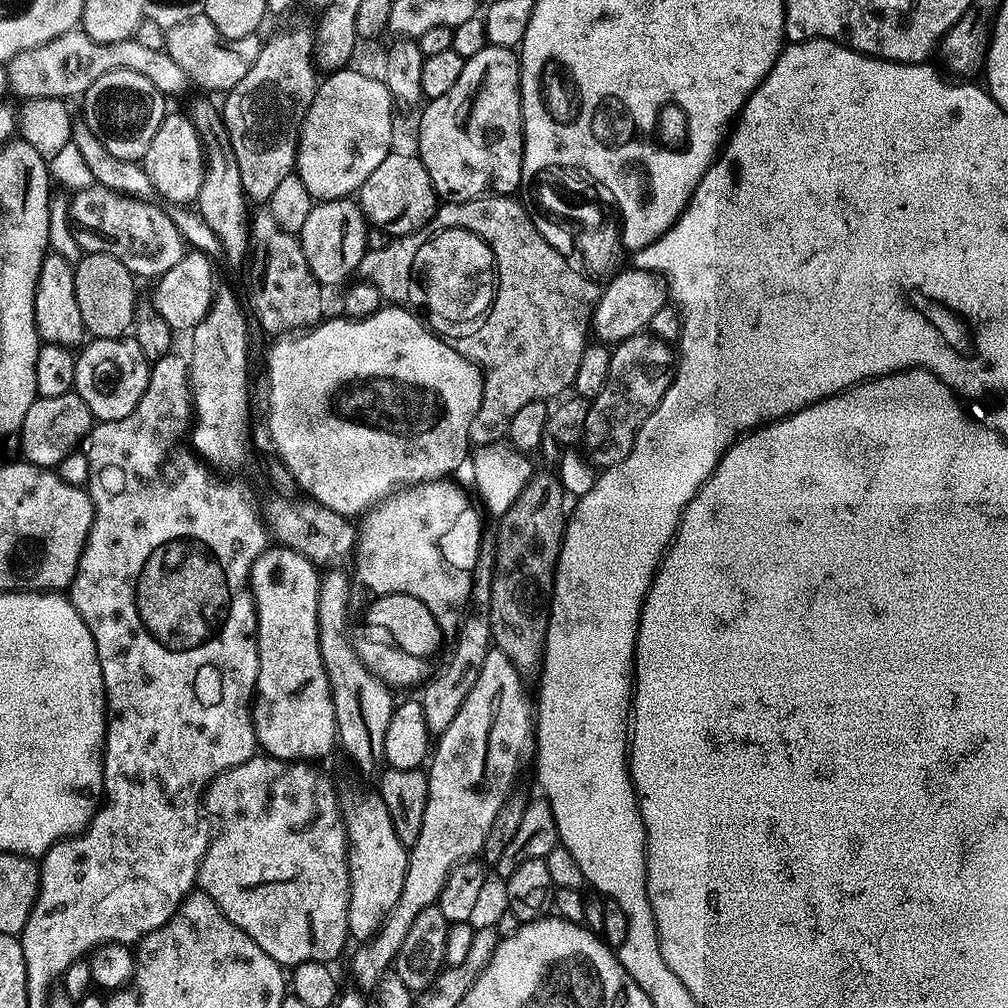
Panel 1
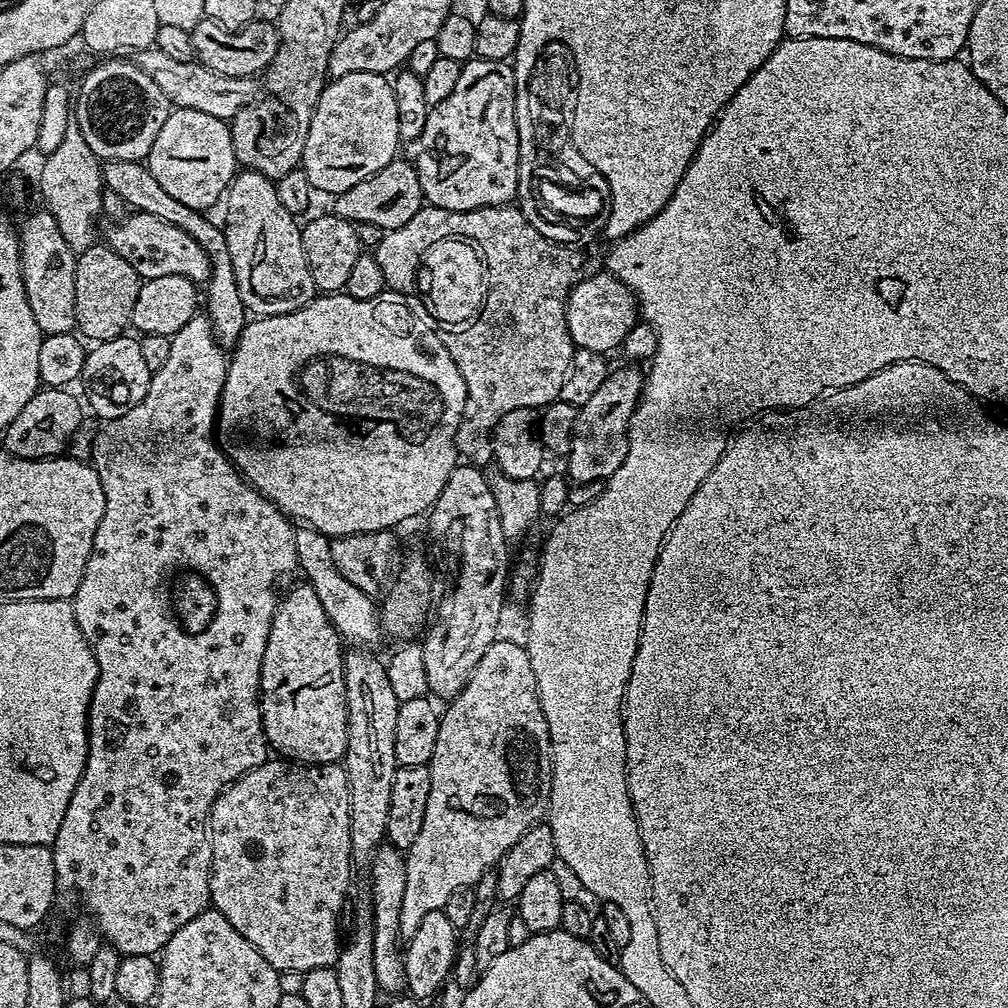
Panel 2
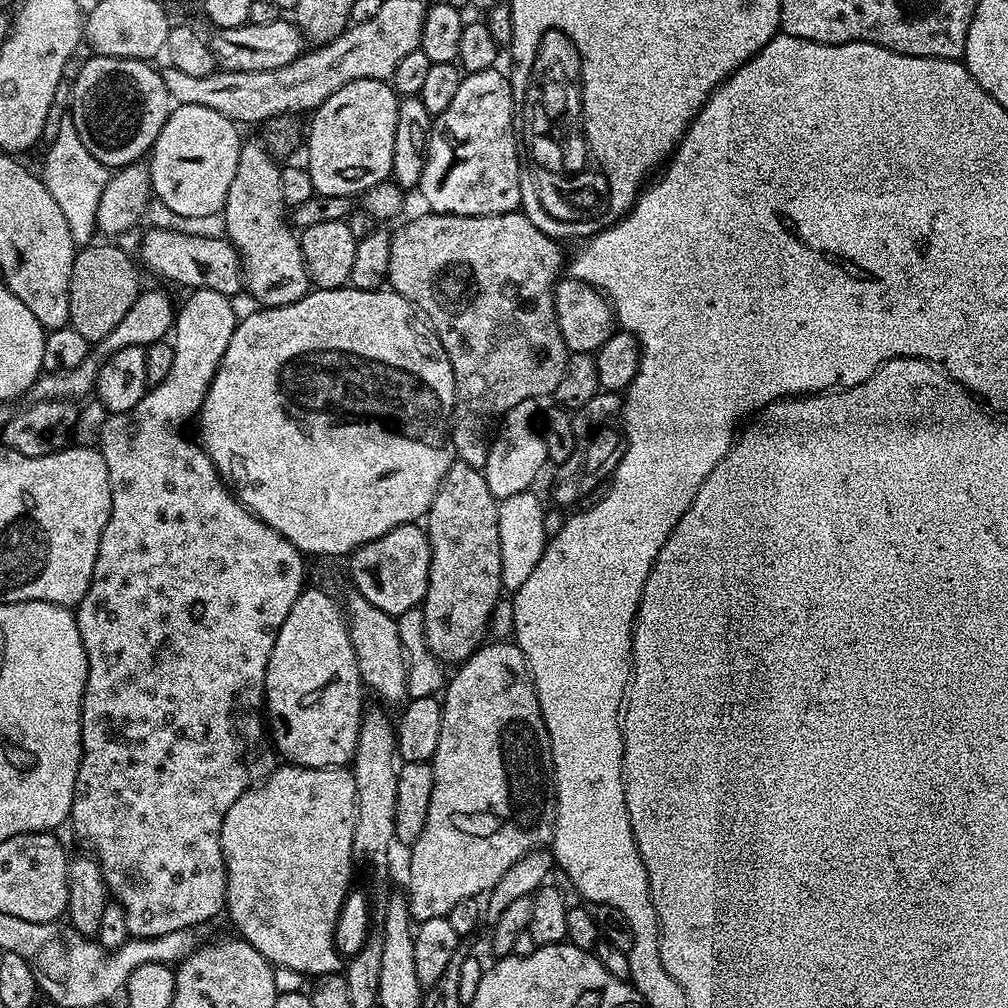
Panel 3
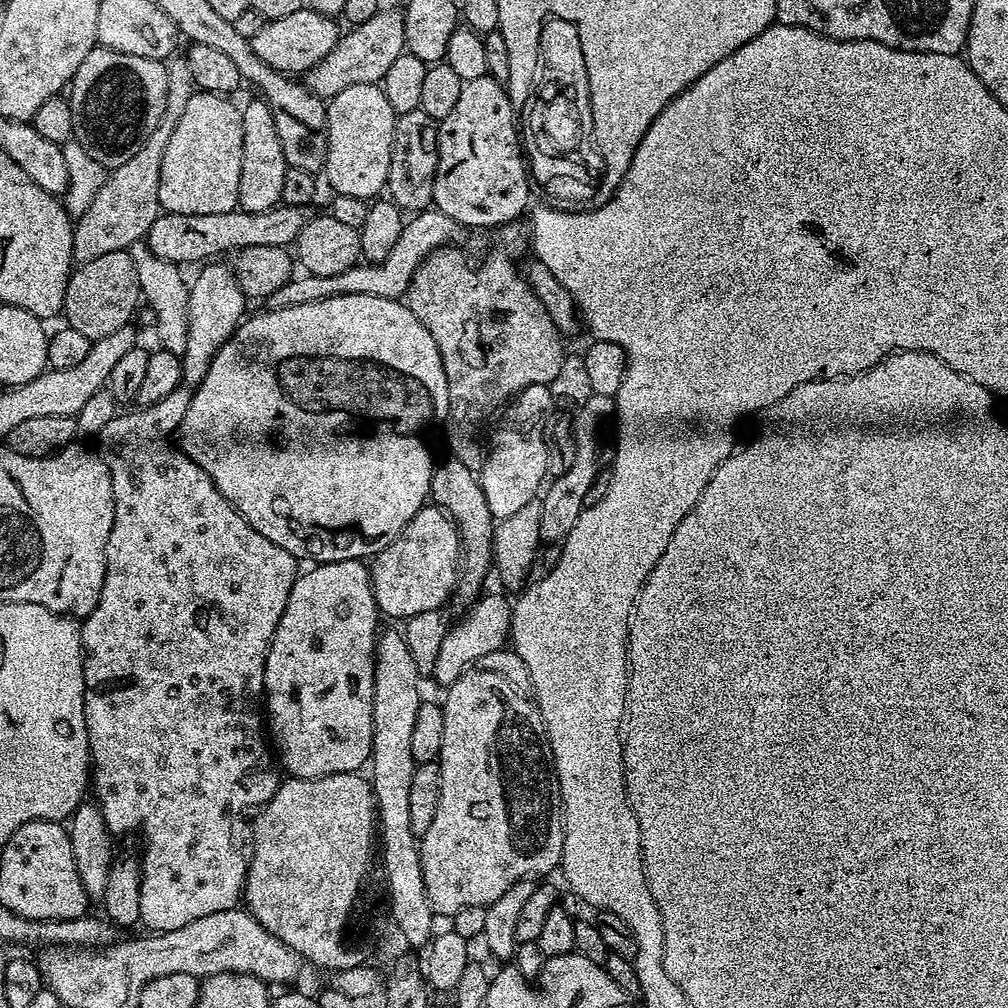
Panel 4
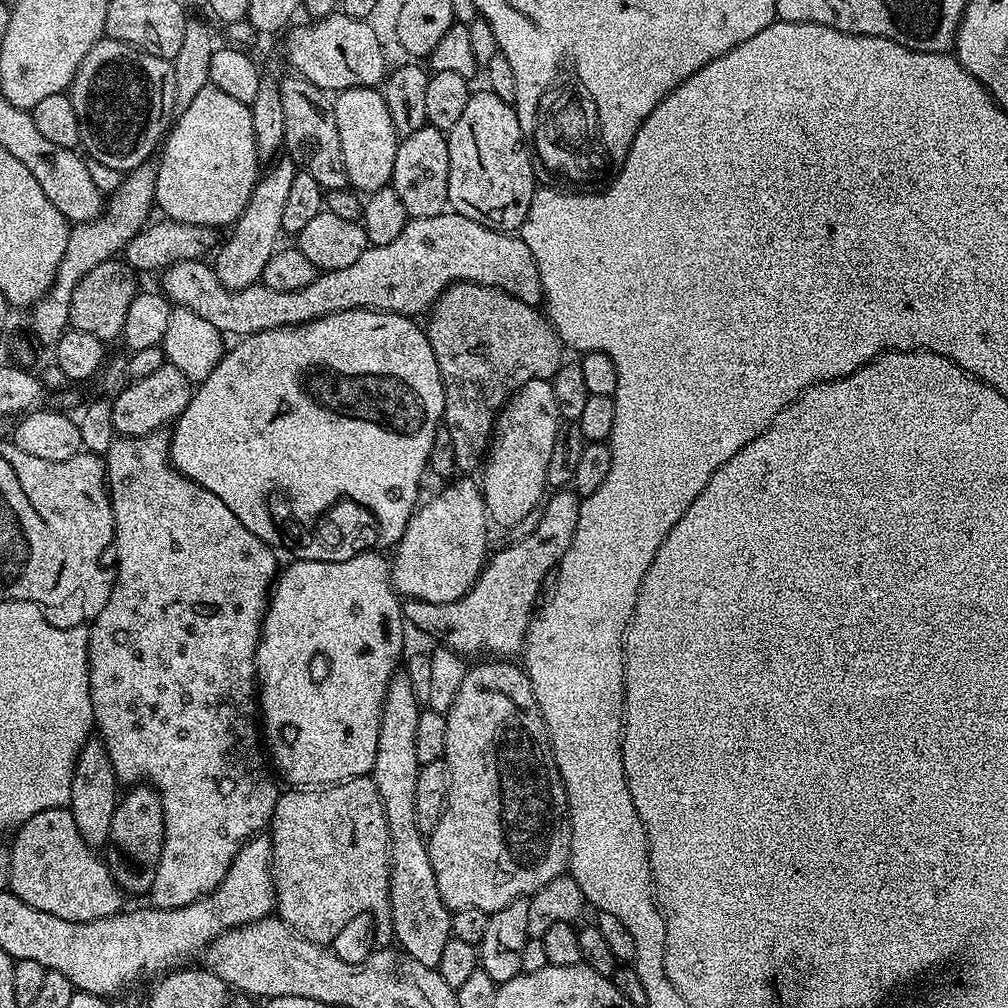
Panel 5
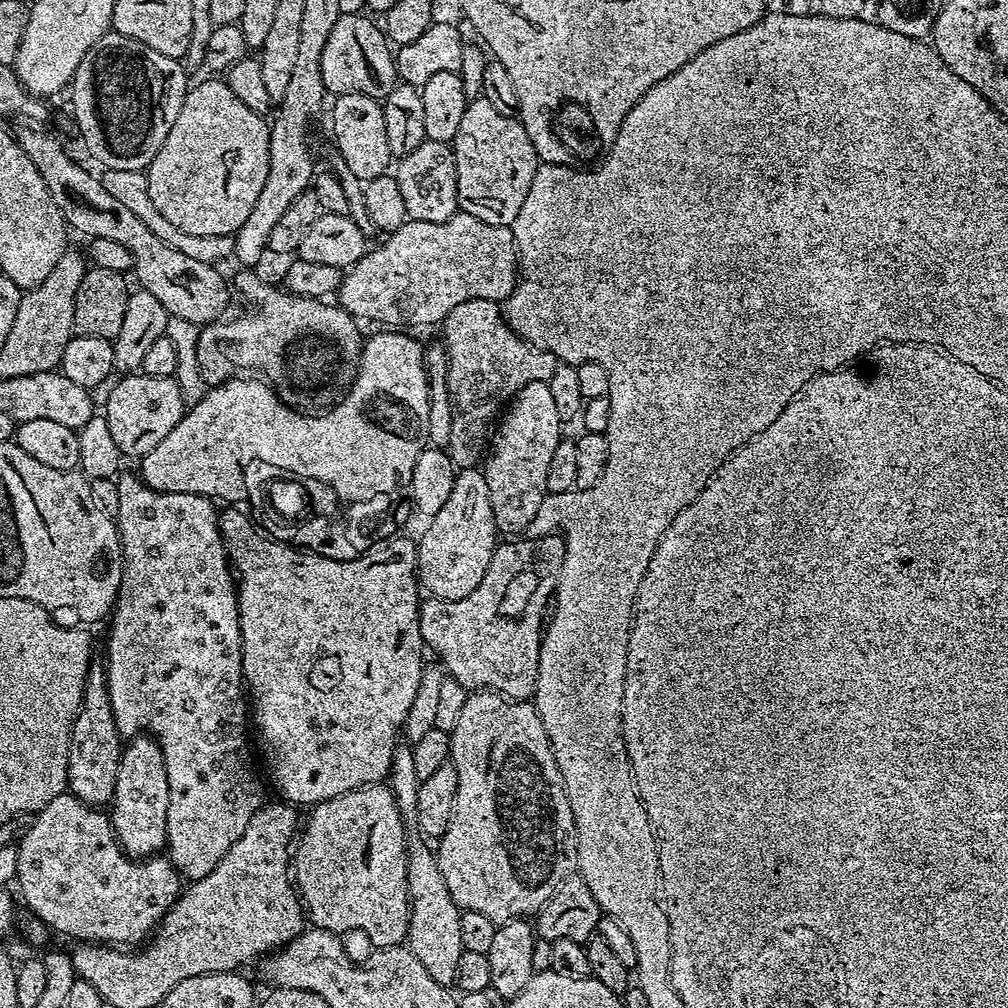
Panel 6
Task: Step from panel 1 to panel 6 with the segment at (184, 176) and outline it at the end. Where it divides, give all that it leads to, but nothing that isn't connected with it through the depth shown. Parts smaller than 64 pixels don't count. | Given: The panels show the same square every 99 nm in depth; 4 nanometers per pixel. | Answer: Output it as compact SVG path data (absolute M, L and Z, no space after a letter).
M208 79L212 80L189 87L182 110L178 110L178 118L174 118L174 126L170 126L166 142L162 142L162 150L158 150L146 173L150 198L171 225L186 234L231 236L250 218L250 210L254 210L254 202L258 202L258 194L266 186L266 170L270 166L269 125L266 120L264 124L261 113L234 98L234 90L223 79Z

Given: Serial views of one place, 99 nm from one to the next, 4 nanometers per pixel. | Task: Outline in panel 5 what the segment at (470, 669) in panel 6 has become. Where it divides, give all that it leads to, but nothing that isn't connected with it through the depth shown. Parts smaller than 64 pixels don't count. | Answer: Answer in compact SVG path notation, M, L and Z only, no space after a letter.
M571 490L553 491L543 505L537 528L520 540L520 548L500 552L496 560L495 556L489 559L475 586L454 602L434 604L405 599L402 604L405 621L464 658L479 652L489 652L492 658L519 657L524 650L528 623L541 599L540 587L548 575L548 579L553 575L560 559L574 542L580 502L581 497Z

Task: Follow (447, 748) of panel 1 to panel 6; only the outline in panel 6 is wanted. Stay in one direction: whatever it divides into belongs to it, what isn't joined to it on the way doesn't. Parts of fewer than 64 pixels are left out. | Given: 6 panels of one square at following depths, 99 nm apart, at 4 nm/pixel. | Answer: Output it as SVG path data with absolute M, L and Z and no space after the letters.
M472 690L467 693L465 705L462 706L462 710L459 711L458 722L455 723L450 735L452 737L452 755L450 757L450 763L454 766L454 770L458 770L458 794L454 798L454 810L452 811L452 817L450 818L450 826L446 826L446 834L442 834L438 838L437 844L440 845L435 845L434 848L436 861L438 862L438 870L442 874L442 878L446 878L446 890L450 892L450 898L454 898L454 902L463 911L486 914L486 918L495 920L497 925L502 925L507 922L507 920L511 920L513 918L531 917L533 914L540 911L540 907L551 898L557 886L560 885L566 877L573 875L574 869L576 868L576 827L574 826L574 818L572 817L572 811L570 810L568 795L564 789L564 783L562 782L562 774L558 770L558 762L552 753L550 738L546 734L546 726L542 726L542 718L538 714L535 703L529 702L528 700L512 700L511 697L504 695L503 692Z

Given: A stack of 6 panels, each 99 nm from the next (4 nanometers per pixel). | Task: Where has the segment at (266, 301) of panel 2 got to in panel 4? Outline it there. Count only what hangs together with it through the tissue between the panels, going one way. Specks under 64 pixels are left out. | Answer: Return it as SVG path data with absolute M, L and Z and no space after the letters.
M256 98L242 108L242 178L238 178L239 207L246 212L269 212L281 203L282 181L288 169L278 138L274 114L263 98Z

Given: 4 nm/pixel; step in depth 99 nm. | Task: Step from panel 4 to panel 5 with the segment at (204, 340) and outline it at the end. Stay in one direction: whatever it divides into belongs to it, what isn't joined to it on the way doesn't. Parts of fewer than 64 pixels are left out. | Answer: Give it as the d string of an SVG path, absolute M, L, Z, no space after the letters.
M288 158L279 160L277 159L271 165L273 168L268 173L265 171L257 179L239 220L231 225L229 232L232 233L229 234L228 241L225 244L223 241L215 253L215 256L217 255L216 260L214 259L216 277L220 279L222 286L239 290L257 283L263 277L270 258L278 250L276 239L282 236L282 209L286 203L290 185L294 182L298 171L295 164Z

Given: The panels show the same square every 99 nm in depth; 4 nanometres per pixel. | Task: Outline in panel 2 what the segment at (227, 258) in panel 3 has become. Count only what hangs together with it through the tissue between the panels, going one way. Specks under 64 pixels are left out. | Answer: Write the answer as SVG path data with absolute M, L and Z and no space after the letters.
M133 211L128 215L132 216L126 217L121 224L116 224L109 230L106 243L118 254L122 254L122 258L126 258L130 266L134 266L134 270L141 278L153 280L166 278L166 274L178 274L190 278L197 286L203 285L210 278L210 258L206 250L202 250L202 246L194 242L190 234L186 234L186 230L170 226L170 222L158 218L155 214Z

